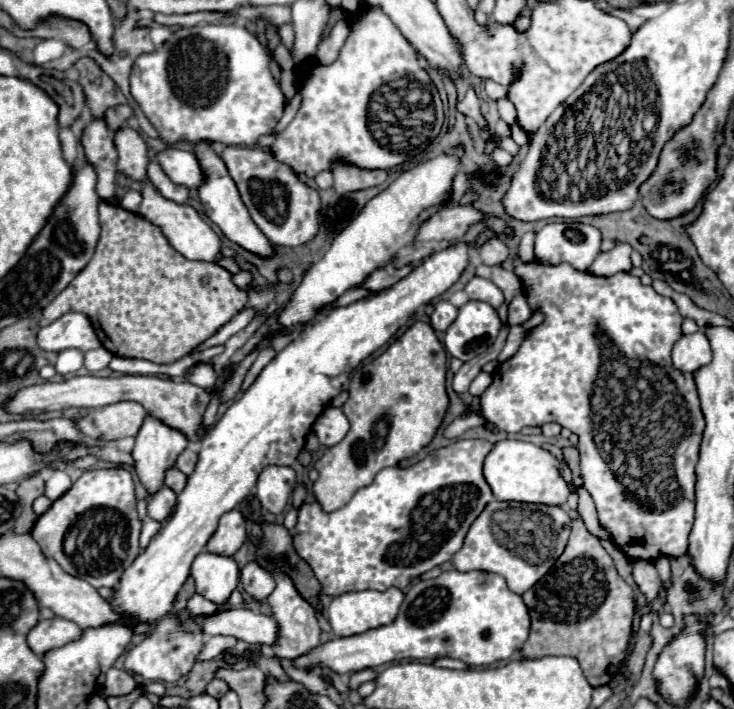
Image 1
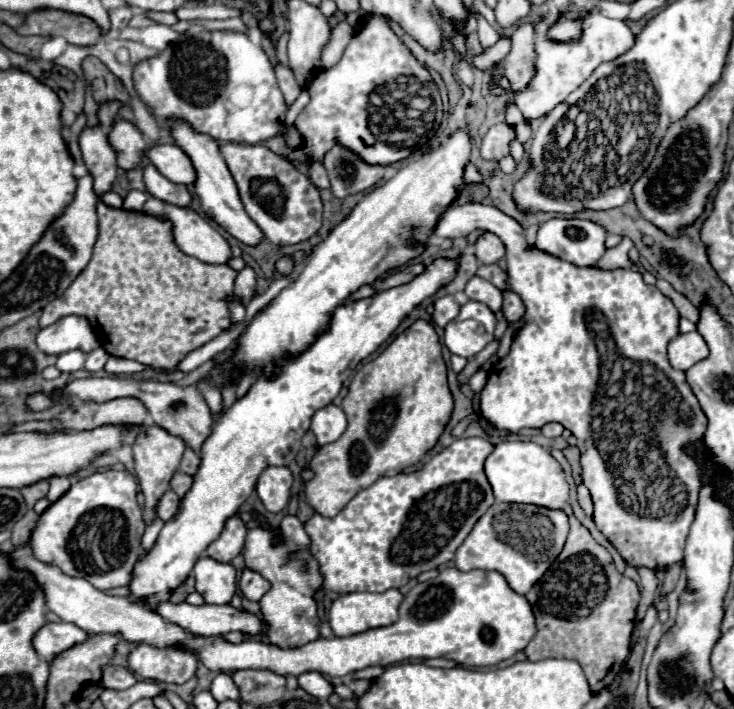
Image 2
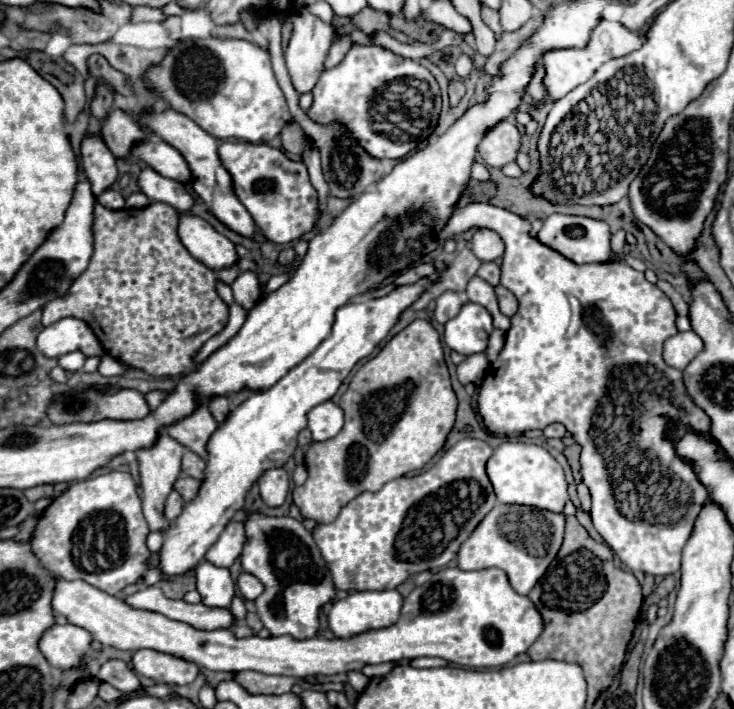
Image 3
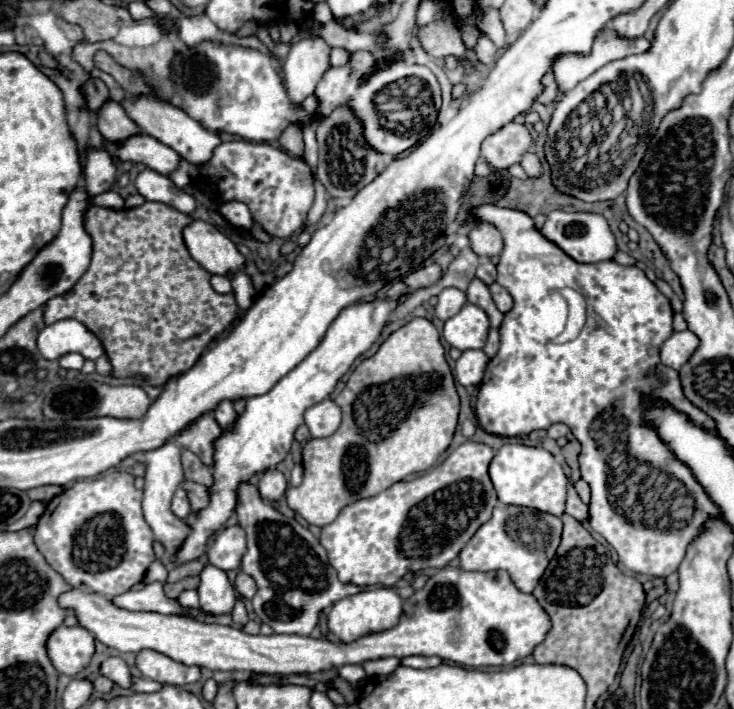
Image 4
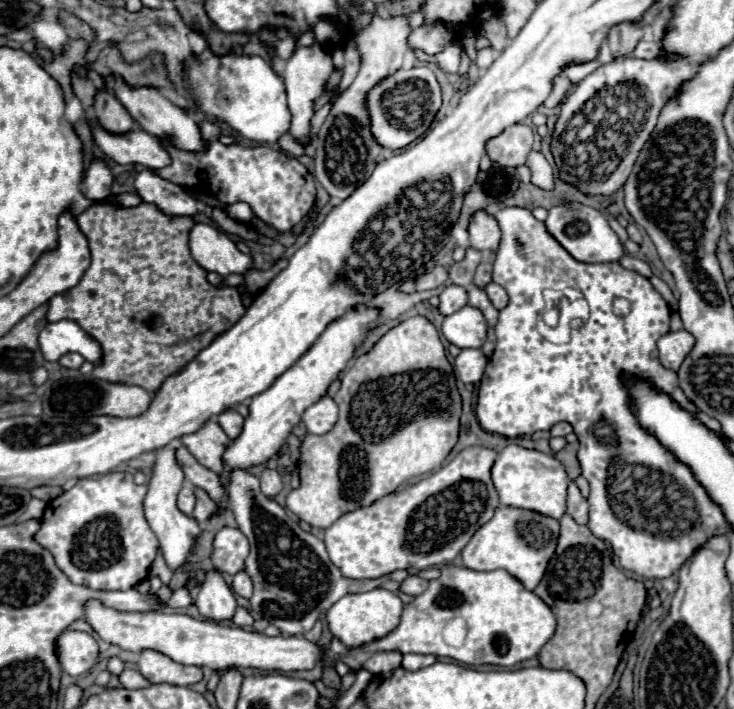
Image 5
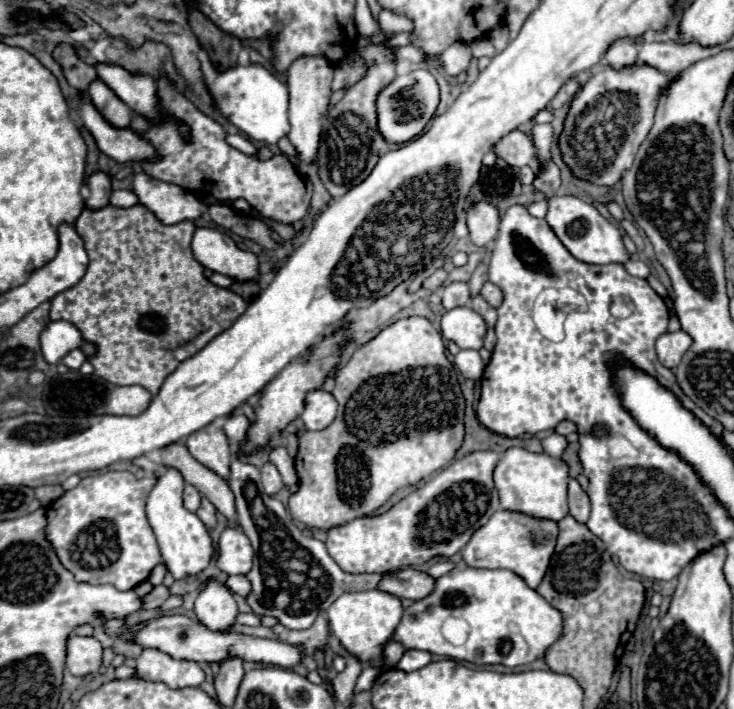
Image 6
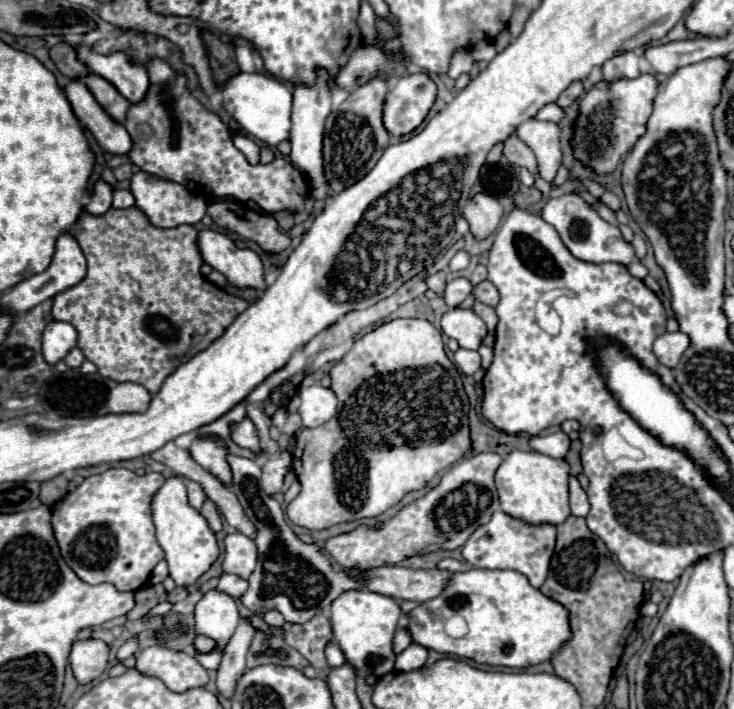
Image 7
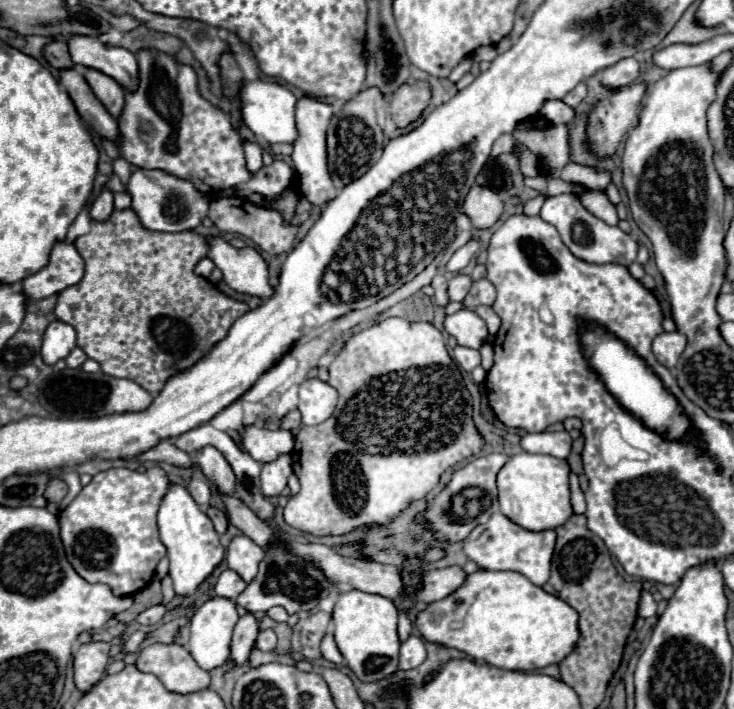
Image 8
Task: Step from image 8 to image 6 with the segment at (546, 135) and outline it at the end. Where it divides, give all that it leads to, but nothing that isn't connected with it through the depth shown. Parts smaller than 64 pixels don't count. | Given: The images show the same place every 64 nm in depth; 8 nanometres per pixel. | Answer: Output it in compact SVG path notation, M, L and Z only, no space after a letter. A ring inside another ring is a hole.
M534 124L528 134L532 138L540 164L544 166L544 164L552 162L552 136L554 136L552 124Z

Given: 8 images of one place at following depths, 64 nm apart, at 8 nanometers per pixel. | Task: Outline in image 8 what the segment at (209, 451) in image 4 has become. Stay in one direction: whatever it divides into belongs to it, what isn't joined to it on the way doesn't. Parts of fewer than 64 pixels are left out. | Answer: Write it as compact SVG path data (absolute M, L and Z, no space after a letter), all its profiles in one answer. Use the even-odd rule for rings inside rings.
M204 446L202 450L198 450L196 454L196 464L200 466L204 478L216 486L218 494L224 496L232 496L236 490L236 476L230 468L230 464L224 460L224 456L212 448L212 446Z

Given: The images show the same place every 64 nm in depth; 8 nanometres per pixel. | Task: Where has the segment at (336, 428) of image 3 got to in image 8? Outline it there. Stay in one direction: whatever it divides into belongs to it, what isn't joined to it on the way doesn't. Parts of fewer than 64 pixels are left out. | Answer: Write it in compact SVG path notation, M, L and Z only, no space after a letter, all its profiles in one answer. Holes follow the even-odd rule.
M308 378L298 388L298 410L302 414L302 424L314 426L330 418L336 406L338 392L320 378Z

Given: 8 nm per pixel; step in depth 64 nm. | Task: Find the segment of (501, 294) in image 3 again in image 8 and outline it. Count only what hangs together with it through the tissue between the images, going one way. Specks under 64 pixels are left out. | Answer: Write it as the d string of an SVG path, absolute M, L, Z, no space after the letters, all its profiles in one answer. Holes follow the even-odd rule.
M482 278L482 280L474 282L474 286L472 286L470 294L468 294L468 296L466 296L466 300L462 302L468 310L474 310L472 306L474 306L474 302L476 302L476 300L472 300L472 298L474 298L476 294L478 294L478 306L480 306L480 304L486 304L486 306L492 306L492 304L494 304L496 290L494 290L492 282L488 282L486 278Z

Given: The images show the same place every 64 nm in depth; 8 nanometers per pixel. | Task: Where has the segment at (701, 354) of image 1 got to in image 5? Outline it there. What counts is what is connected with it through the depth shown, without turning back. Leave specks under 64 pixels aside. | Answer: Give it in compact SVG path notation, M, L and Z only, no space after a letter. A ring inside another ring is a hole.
M686 330L664 334L658 340L658 354L660 354L662 366L666 366L670 370L678 370L682 360L686 358L686 354L692 350L694 342L696 342L694 336Z

